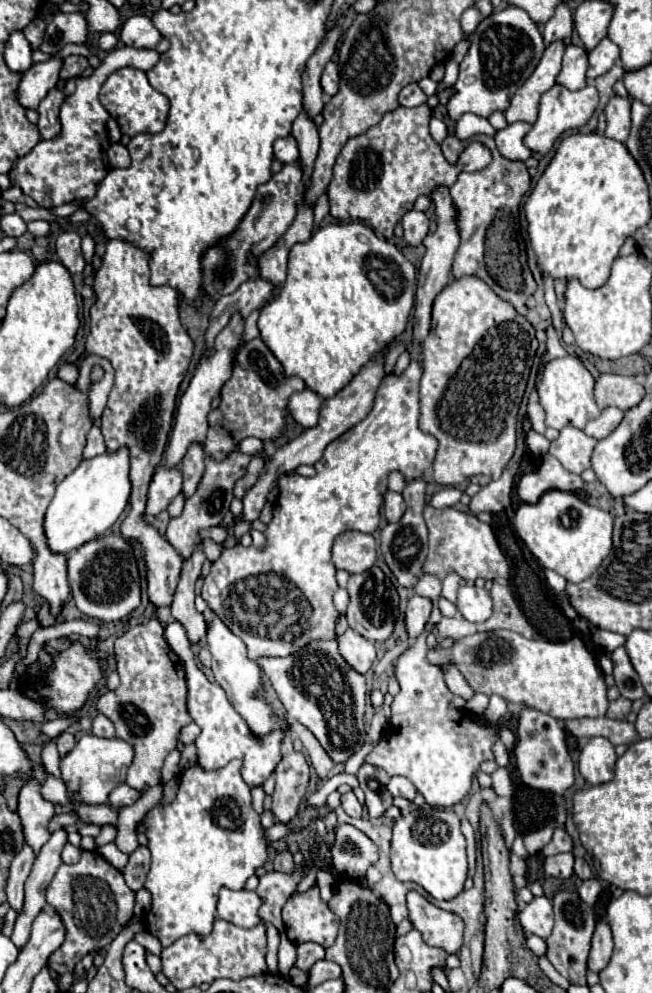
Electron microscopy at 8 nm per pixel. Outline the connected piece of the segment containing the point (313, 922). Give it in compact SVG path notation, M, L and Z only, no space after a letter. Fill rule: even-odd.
M312 887L310 891L306 891L302 895L292 895L282 909L282 919L284 919L284 925L286 925L286 935L292 943L314 941L314 943L322 945L324 949L328 949L334 943L336 933L338 933L338 917L320 899L318 887Z

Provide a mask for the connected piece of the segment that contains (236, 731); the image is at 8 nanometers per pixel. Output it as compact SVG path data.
M174 621L170 625L166 625L166 631L164 631L164 639L166 643L170 645L170 649L180 657L182 665L184 665L184 671L186 671L186 683L188 683L188 713L190 717L194 719L194 723L198 727L202 727L202 733L198 735L198 739L194 741L196 747L198 747L198 763L206 769L206 771L212 771L212 769L220 769L224 767L228 761L232 759L242 759L244 765L242 765L242 777L244 781L250 785L250 787L256 787L256 785L262 785L270 773L274 771L274 767L278 765L278 761L282 759L282 753L280 753L280 747L282 747L282 739L284 739L284 731L282 729L274 729L270 735L266 737L256 737L246 721L234 711L234 707L226 701L226 693L224 689L218 685L218 683L212 683L206 679L206 675L202 673L202 669L198 667L196 663L196 657L194 657L194 651L192 651L192 645L186 637L186 631L184 627Z

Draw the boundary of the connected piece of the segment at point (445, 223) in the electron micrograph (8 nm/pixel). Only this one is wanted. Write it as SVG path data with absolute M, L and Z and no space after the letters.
M448 187L434 189L432 201L436 205L436 231L424 239L426 253L418 271L418 291L416 291L416 307L414 307L414 341L424 341L430 331L430 313L432 313L434 297L450 283L454 253L458 251L458 245L460 245L460 233L458 233L458 221L456 221L458 211L454 207Z

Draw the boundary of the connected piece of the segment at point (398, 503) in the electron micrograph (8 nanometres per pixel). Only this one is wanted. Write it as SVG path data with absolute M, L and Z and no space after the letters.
M388 491L386 499L384 499L384 515L386 515L388 523L398 523L402 519L404 511L406 511L406 503L404 503L402 495Z

